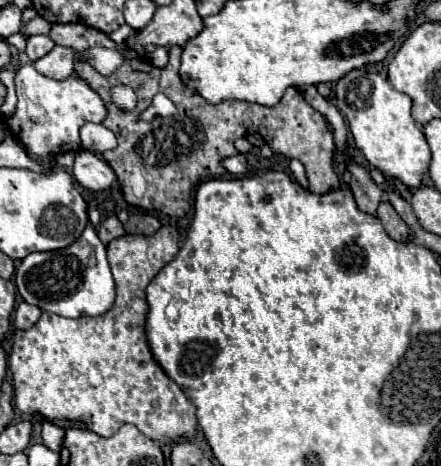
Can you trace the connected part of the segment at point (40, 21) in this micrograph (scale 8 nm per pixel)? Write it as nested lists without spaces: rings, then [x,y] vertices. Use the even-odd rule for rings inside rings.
[[[35,16],[33,20],[29,20],[25,26],[23,26],[23,36],[25,38],[29,38],[29,36],[35,36],[35,34],[47,34],[51,30],[51,24],[45,20],[45,18],[41,18],[41,16]]]

